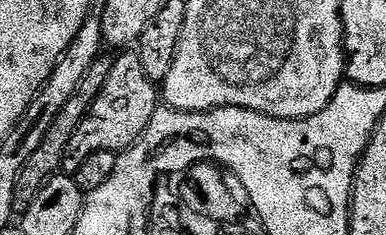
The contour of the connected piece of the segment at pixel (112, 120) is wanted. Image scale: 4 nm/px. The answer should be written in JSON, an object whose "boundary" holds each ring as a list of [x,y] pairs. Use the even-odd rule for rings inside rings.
{"boundary":[[[126,49],[119,55],[122,56],[111,62],[108,81],[104,81],[104,87],[94,96],[76,133],[72,133],[72,141],[68,141],[68,149],[62,158],[63,172],[78,173],[74,171],[80,170],[86,159],[100,154],[101,151],[114,151],[113,153],[127,151],[146,132],[148,121],[152,121],[152,117],[159,114],[159,88],[155,80],[144,73],[144,65],[137,50]]]}

